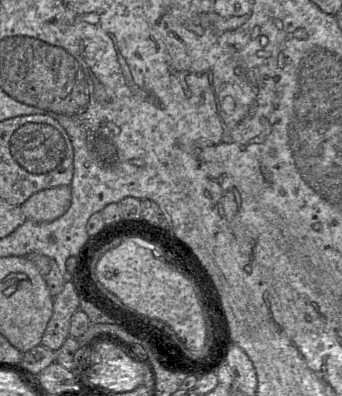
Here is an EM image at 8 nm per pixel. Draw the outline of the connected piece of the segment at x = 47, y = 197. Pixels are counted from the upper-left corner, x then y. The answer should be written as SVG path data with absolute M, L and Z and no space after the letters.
M70 185L41 190L20 205L26 220L52 222L67 212L71 204Z

